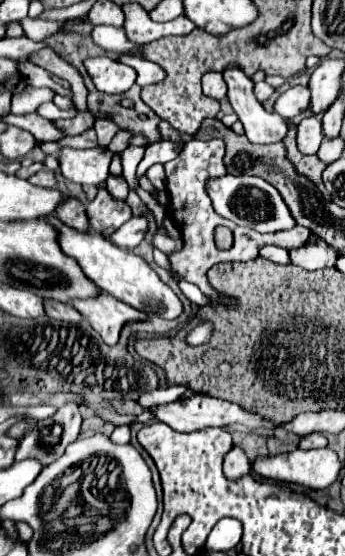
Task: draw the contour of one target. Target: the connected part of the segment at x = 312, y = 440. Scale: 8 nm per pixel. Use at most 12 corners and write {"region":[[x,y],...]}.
{"region":[[310,433],[300,439],[300,449],[326,447],[322,433]]}

